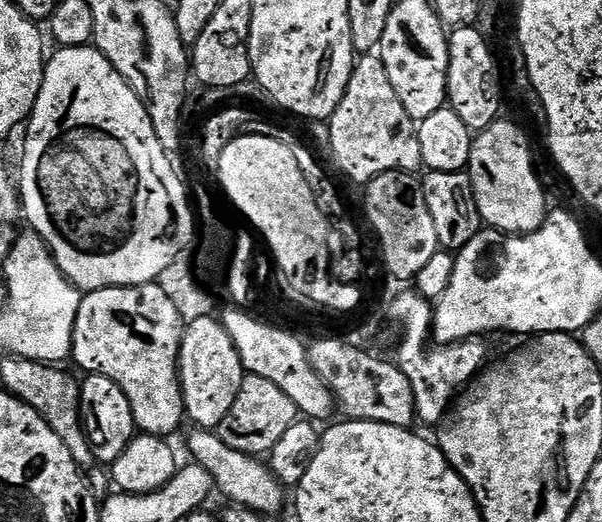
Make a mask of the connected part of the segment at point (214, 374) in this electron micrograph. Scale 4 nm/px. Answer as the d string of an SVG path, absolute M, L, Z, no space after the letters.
M212 314L195 320L185 328L185 335L181 338L181 357L179 360L179 374L181 377L181 392L185 398L185 414L190 420L194 419L196 426L201 429L215 429L231 413L231 405L235 405L235 397L239 393L239 385L243 385L247 374L245 366L241 364L239 353L223 326L220 318Z

